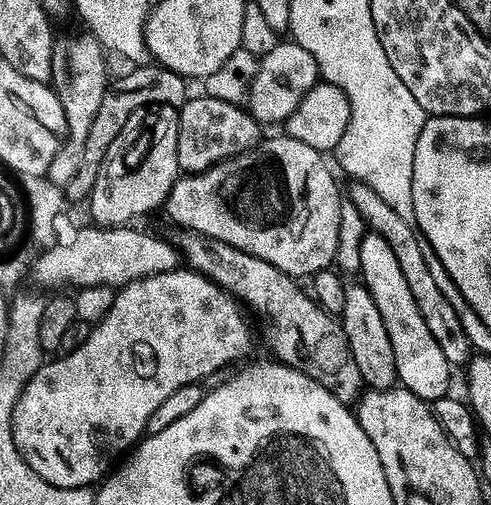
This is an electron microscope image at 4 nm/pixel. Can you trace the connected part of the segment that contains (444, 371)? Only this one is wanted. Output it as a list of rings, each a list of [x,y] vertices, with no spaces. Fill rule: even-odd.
[[[368,234],[361,242],[360,272],[364,275],[362,283],[373,296],[390,336],[399,383],[416,397],[429,402],[449,397],[454,367],[442,354],[442,346],[438,346],[434,334],[430,334],[430,326],[426,326],[426,318],[422,318],[422,310],[418,310],[418,302],[414,302],[414,294],[406,283],[406,274],[402,274],[402,266],[386,238]]]

